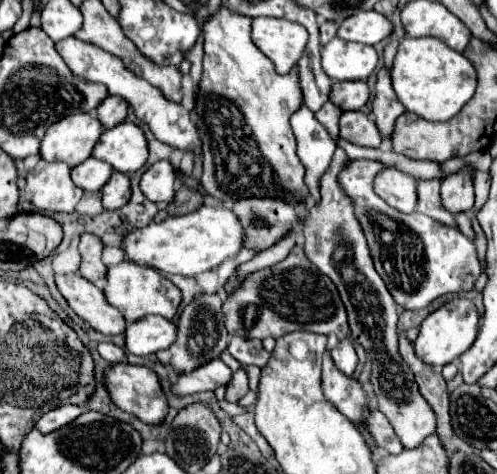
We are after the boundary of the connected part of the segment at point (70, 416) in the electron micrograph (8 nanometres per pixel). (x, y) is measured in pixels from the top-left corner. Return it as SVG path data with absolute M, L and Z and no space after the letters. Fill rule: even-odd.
M66 404L66 406L58 406L50 412L46 412L38 422L36 422L36 428L42 432L42 434L48 434L52 430L58 430L66 424L70 424L72 420L76 420L86 408L84 406L74 406L74 404Z

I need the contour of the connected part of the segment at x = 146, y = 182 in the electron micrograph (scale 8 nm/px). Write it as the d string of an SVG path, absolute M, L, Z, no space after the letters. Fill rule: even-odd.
M160 160L156 164L152 164L140 180L140 190L142 194L156 202L156 206L164 208L172 198L174 198L174 190L176 190L176 172L174 166L168 160Z

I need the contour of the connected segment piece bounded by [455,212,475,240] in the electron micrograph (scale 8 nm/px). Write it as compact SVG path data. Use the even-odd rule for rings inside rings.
M464 212L455 215L456 223L459 230L469 239L474 240L475 233L471 227L470 220Z

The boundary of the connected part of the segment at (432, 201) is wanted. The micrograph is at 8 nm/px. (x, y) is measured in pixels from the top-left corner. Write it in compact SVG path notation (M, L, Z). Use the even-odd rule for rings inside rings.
M420 180L418 182L418 208L416 212L422 212L430 216L436 222L442 222L446 226L456 226L452 220L446 220L446 210L440 206L440 180Z

